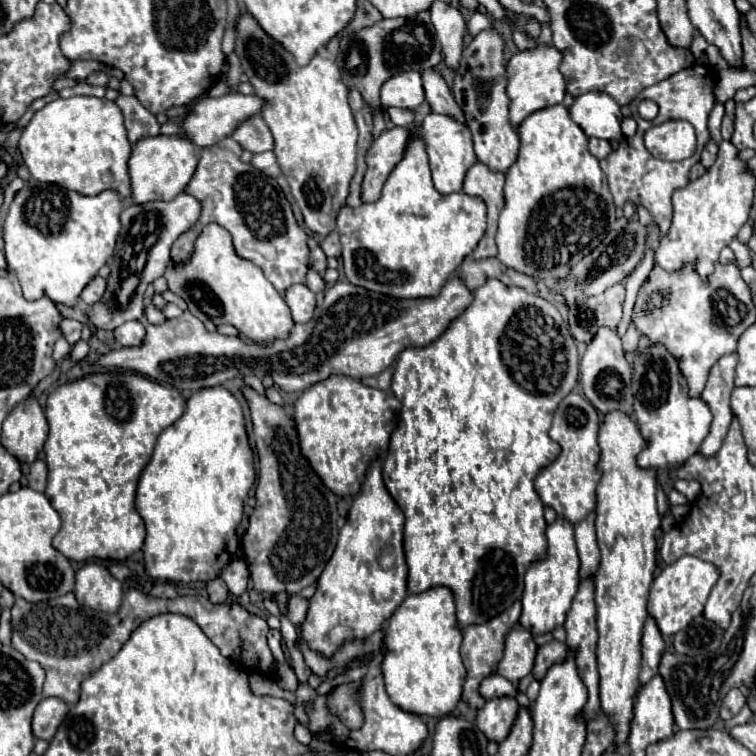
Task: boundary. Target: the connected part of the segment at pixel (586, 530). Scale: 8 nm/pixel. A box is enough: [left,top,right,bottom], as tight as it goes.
[574,512,600,578]

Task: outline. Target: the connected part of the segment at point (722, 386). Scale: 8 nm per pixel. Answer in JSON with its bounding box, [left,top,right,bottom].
[700,354,738,456]

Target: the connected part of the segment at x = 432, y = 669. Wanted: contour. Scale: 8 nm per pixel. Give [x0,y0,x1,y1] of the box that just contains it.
[382,586,466,716]

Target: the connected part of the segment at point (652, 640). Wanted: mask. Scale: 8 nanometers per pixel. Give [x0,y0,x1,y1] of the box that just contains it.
[640,616,666,686]

